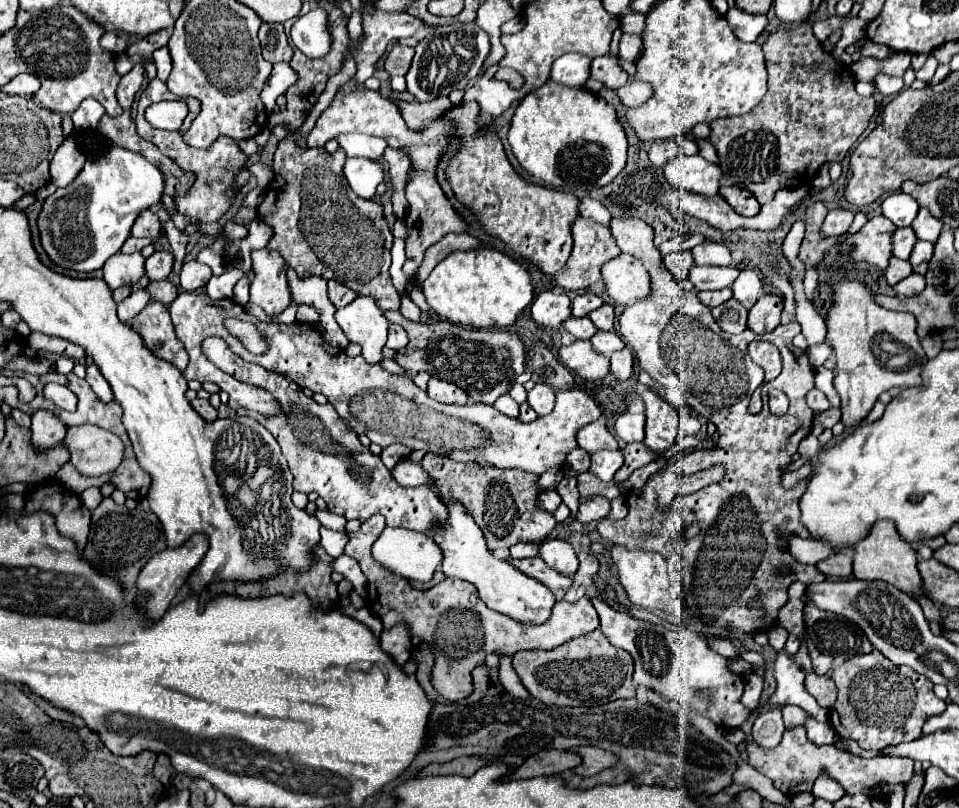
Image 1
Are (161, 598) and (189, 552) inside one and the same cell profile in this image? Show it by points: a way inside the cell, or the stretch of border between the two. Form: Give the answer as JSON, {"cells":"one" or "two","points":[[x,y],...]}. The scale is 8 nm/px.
{"cells":"one","points":[[173,573]]}

